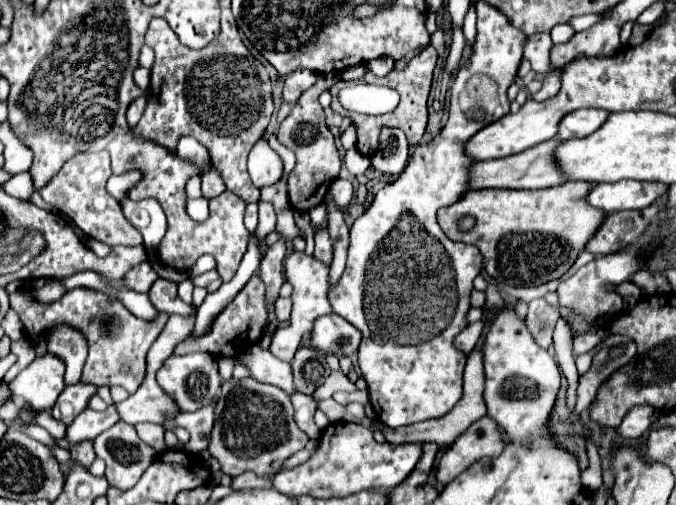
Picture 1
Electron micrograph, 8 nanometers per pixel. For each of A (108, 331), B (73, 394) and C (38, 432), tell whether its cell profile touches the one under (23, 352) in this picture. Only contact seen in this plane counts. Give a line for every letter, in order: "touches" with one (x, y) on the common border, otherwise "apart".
A: touches (33, 343)
B: apart
C: apart

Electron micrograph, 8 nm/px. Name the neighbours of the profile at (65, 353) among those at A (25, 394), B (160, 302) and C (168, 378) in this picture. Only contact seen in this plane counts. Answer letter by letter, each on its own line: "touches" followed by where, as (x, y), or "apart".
A: touches (62, 362)
B: apart
C: apart

